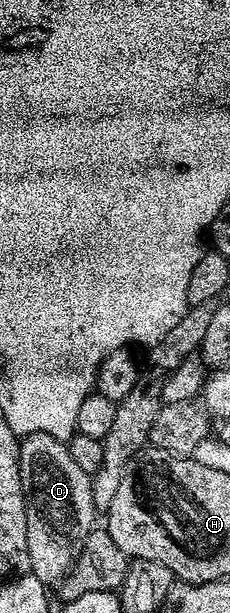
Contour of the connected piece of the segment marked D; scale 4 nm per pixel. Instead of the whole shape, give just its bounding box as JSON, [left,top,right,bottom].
[19,433,98,585]

